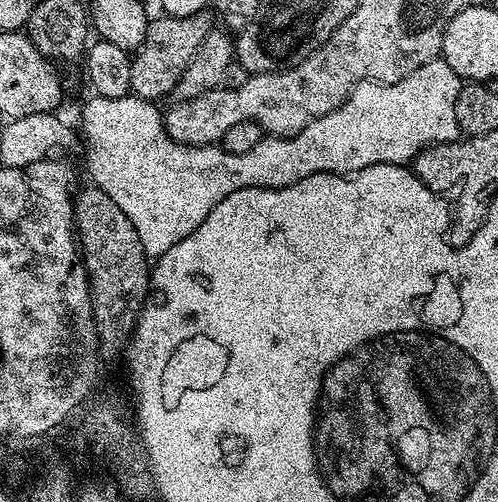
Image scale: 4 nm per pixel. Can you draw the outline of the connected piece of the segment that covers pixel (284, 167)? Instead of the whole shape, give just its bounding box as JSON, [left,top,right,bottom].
[80,57,463,256]

